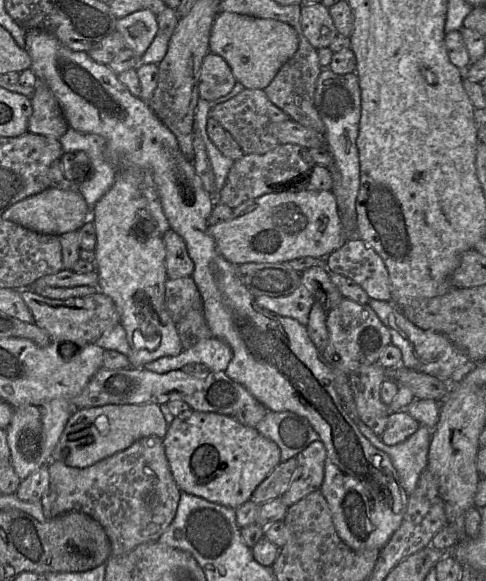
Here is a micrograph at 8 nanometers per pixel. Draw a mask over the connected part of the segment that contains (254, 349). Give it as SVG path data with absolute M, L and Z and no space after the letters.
M28 29L25 50L31 58L30 70L39 83L46 84L56 97L70 128L96 134L106 141L106 158L117 169L149 170L158 191L163 213L171 229L183 238L194 263L191 276L202 300L202 310L212 336L226 342L232 349L232 359L226 374L244 386L267 410L290 411L306 418L318 433L326 448L324 479L320 491L328 502L333 523L341 540L355 551L381 549L399 528L405 515L408 494L403 488L391 459L365 437L348 414L335 391L335 379L313 341L307 327L291 317L284 317L261 308L237 276L238 265L228 262L219 253L216 242L208 232L208 218L216 200L204 187L193 163L183 154L175 135L153 113L140 97L133 96L108 65L95 62L84 51L72 51L52 35Z

